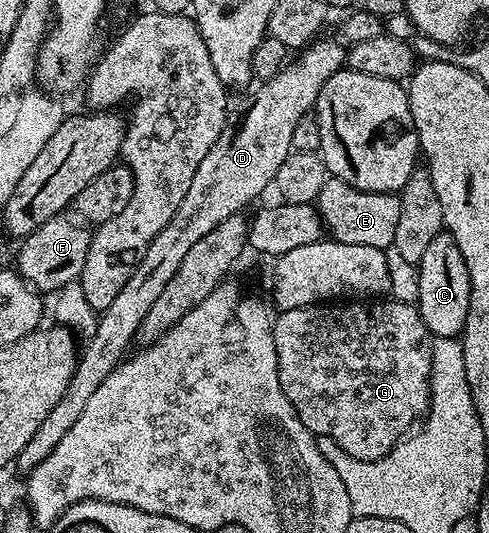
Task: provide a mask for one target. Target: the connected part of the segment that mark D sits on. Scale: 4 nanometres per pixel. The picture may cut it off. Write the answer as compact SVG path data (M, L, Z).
M326 36L311 43L298 55L299 62L288 61L277 76L266 79L263 86L255 94L255 99L247 106L247 111L239 118L239 123L229 124L221 132L217 144L209 148L205 160L193 175L193 184L189 184L189 192L185 192L185 200L181 200L181 208L173 212L173 220L153 236L149 248L145 248L145 256L135 266L134 272L125 280L125 288L113 296L113 304L98 315L97 328L86 339L87 347L82 347L75 363L75 371L71 377L69 388L63 399L45 416L45 420L33 432L33 440L19 453L17 466L23 472L29 472L57 444L61 436L77 424L81 412L85 412L85 404L89 404L93 392L101 388L105 376L113 372L119 363L128 357L135 342L135 333L139 325L149 316L149 308L153 308L153 300L165 292L165 284L173 280L181 260L189 253L189 248L201 240L201 236L213 232L221 220L229 220L229 216L246 211L246 206L254 198L262 196L274 183L277 168L285 164L292 154L291 141L293 128L297 128L297 120L301 116L312 113L321 88L325 88L325 80L337 71L344 69L347 60L347 50L342 41L334 42Z

